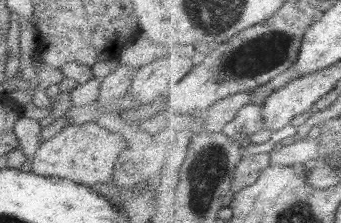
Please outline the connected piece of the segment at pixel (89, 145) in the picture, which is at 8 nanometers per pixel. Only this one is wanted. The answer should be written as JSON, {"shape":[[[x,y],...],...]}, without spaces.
{"shape":[[[95,121],[64,126],[58,133],[39,145],[34,156],[29,160],[30,172],[36,175],[70,179],[85,186],[92,183],[108,183],[116,157],[131,144],[130,141],[135,141],[130,139],[130,135],[126,137],[118,133],[121,132],[110,132],[99,127]]]}

